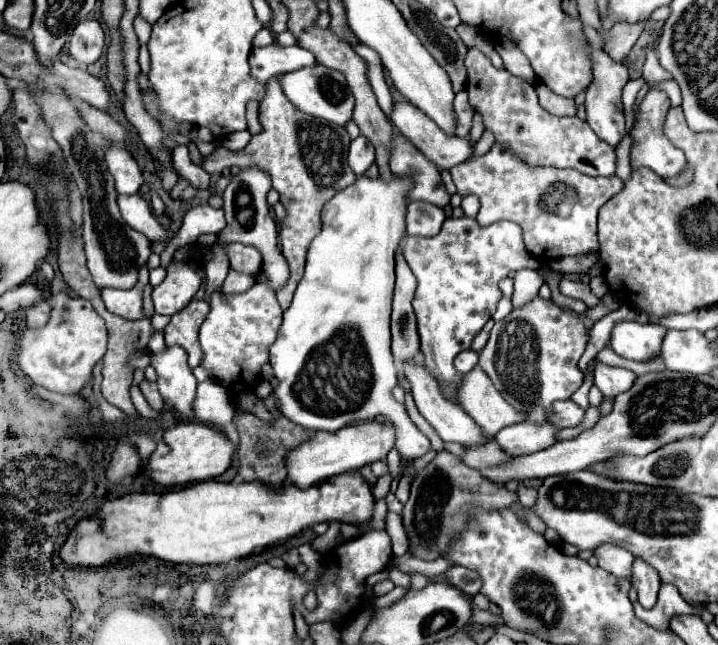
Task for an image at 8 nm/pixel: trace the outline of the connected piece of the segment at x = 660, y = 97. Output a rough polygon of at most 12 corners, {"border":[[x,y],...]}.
{"border":[[651,87],[631,129],[631,165],[663,179],[687,157],[663,135],[669,97]]}

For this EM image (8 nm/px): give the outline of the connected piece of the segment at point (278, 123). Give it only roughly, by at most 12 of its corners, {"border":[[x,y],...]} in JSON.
{"border":[[265,85],[261,133],[217,149],[207,173],[259,167],[281,195],[291,305],[321,209],[355,183],[345,127]]}

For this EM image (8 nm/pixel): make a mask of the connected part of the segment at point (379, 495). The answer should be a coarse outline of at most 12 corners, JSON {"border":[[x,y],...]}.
{"border":[[390,472],[378,479],[373,487],[375,500],[388,494],[392,478]]}

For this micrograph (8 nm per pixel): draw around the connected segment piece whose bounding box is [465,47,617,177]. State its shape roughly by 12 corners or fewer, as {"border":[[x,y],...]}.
{"border":[[469,47],[469,103],[529,165],[615,175],[587,121],[551,115],[531,83]]}

